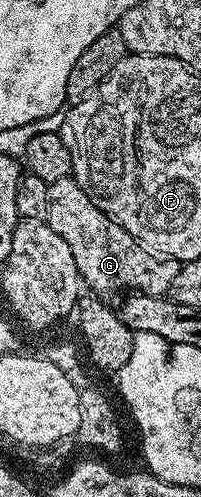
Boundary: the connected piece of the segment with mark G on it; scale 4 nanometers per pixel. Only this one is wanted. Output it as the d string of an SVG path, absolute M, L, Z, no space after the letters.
M75 178L50 183L49 209L45 221L53 233L65 237L65 245L69 245L73 252L73 261L77 261L79 278L86 286L88 283L92 287L88 287L92 292L103 297L111 297L107 295L115 295L123 290L159 296L166 296L170 292L173 277L177 277L181 266L179 260L168 259L138 243L117 221L93 205Z

